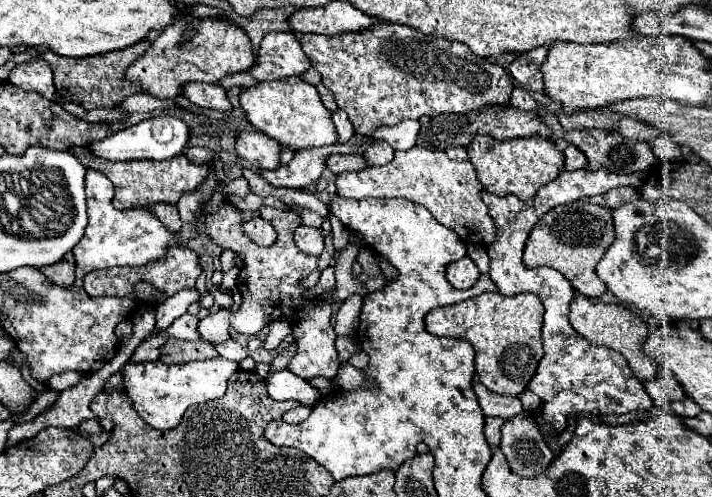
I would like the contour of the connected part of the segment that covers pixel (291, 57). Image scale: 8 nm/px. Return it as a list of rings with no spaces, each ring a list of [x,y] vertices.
[[[268,32],[262,40],[258,62],[248,70],[248,74],[258,80],[266,80],[304,74],[308,68],[310,60],[304,54],[296,34]]]

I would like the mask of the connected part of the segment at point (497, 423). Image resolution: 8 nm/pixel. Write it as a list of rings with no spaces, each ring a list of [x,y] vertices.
[[[488,416],[486,418],[486,426],[484,426],[484,434],[486,434],[486,440],[496,446],[500,442],[500,428],[506,420],[504,418],[496,418],[496,416]]]

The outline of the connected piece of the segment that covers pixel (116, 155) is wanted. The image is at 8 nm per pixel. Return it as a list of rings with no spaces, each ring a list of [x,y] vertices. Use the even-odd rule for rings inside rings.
[[[156,116],[142,120],[130,128],[124,128],[116,134],[106,136],[100,142],[92,142],[88,148],[94,150],[96,156],[104,156],[110,160],[170,160],[184,152],[186,144],[190,140],[190,126],[174,116]]]

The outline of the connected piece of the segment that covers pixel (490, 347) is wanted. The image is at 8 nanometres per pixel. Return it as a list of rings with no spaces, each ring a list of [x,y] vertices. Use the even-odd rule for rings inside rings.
[[[484,292],[470,300],[442,306],[426,316],[426,330],[434,336],[462,338],[472,344],[476,352],[476,376],[492,392],[518,396],[526,390],[542,358],[542,328],[544,306],[536,294],[502,296],[498,292]]]

